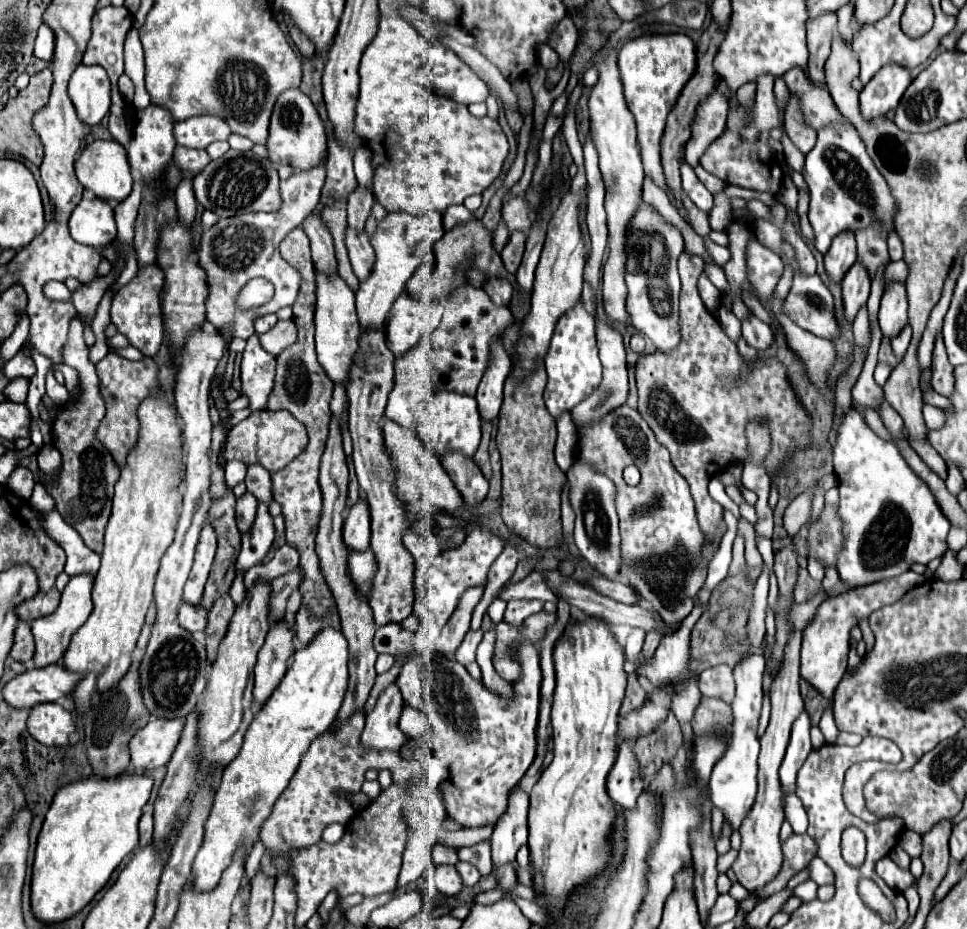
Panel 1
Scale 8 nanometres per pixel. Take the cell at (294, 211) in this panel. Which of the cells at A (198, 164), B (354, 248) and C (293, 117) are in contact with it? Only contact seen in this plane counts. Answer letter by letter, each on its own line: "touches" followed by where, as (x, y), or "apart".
A: apart
B: apart
C: touches (310, 169)

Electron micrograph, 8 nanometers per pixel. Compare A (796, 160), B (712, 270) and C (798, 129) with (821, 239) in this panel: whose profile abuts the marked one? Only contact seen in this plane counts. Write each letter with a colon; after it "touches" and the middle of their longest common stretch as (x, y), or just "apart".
A: touches (804, 163)
B: apart
C: touches (814, 145)

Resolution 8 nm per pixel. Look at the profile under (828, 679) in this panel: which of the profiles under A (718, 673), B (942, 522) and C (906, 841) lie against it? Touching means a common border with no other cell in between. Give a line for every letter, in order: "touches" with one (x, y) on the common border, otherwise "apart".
A: apart
B: touches (880, 581)
C: apart

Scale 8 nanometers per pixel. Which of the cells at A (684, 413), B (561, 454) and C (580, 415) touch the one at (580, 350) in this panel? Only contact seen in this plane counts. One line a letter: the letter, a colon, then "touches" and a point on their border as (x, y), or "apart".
A: apart
B: touches (562, 414)
C: touches (600, 364)

